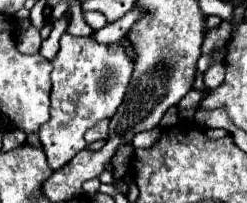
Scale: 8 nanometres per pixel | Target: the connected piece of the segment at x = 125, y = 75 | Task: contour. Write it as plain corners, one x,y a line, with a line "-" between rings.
62,34
60,50
52,60
52,106
50,120
40,126
42,150
48,158
48,164
58,170
68,164
80,150
86,148
84,134
100,120
112,118
118,106
124,100
124,94
130,84
134,58
126,52
126,40
114,44
96,42
94,34
90,36
72,36

